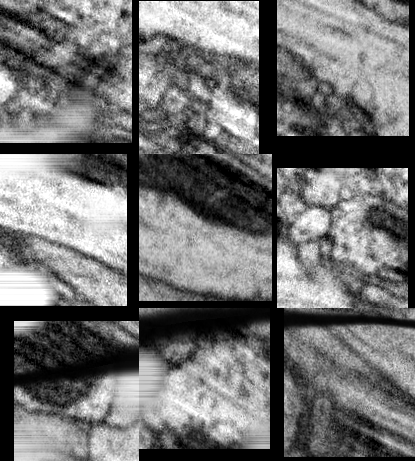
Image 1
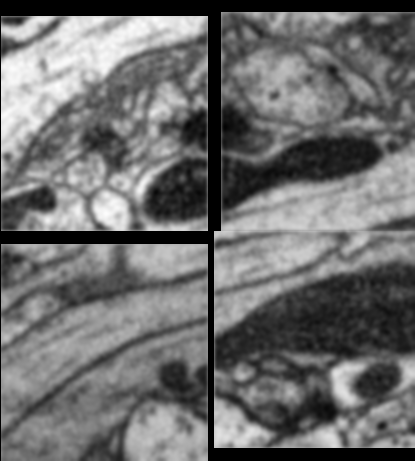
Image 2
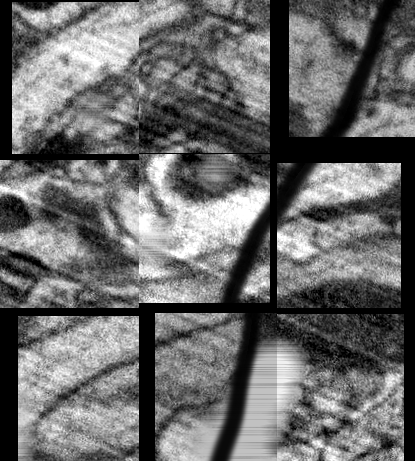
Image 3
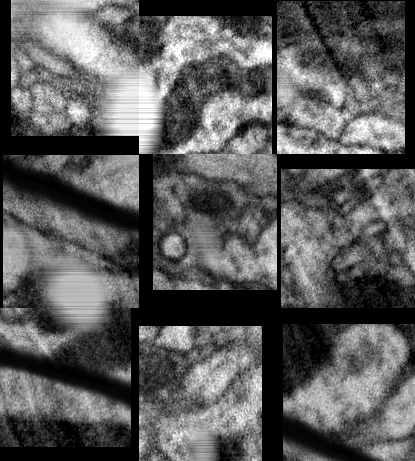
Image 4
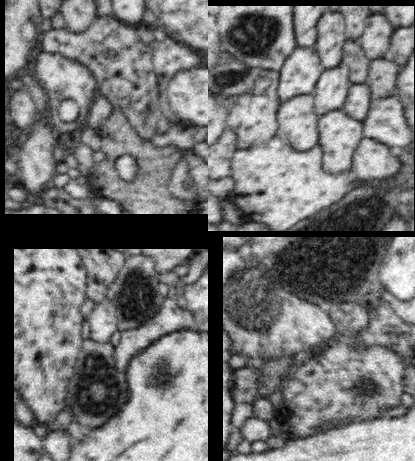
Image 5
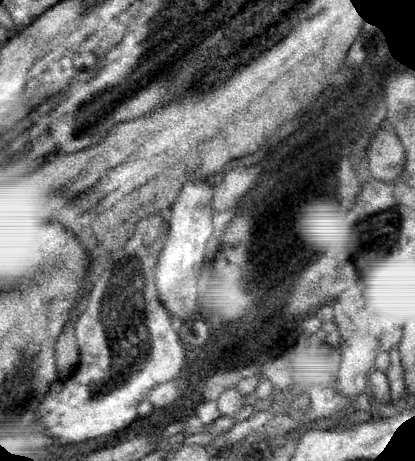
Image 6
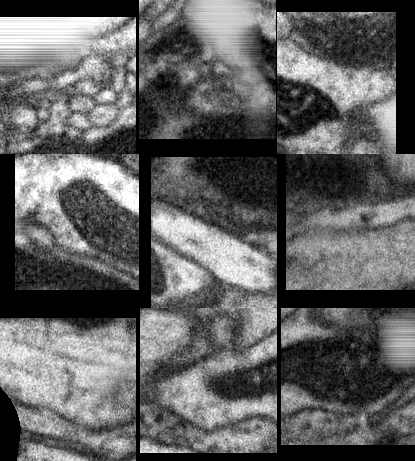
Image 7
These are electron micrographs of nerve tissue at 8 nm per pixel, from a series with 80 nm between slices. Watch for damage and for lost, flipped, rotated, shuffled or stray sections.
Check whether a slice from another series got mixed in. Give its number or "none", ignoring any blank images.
5

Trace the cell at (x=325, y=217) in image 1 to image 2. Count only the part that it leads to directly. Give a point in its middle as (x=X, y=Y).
(x=111, y=210)

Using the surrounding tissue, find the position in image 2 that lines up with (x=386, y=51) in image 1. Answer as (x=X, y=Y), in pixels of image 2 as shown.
(x=24, y=75)

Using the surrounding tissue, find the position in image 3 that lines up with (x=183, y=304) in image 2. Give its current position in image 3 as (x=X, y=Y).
(x=199, y=295)

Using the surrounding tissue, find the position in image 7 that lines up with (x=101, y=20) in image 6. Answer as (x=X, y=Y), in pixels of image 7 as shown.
(x=307, y=430)

